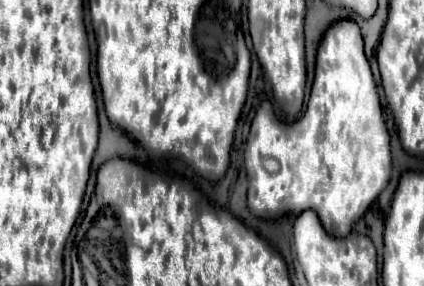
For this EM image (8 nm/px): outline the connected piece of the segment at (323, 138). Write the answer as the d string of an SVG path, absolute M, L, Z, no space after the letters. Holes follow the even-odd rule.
M339 21L325 33L317 51L317 69L311 99L305 115L299 121L286 124L271 111L273 109L269 101L265 100L262 104L251 123L249 139L245 145L245 169L249 175L249 211L255 217L273 221L285 213L299 215L301 211L311 209L319 215L321 225L331 237L347 237L355 221L365 215L369 205L387 187L391 173L389 133L385 129L377 85L373 81L369 61L363 53L363 39L357 23ZM265 157L275 157L279 161L277 173L269 173L267 169L263 169Z

